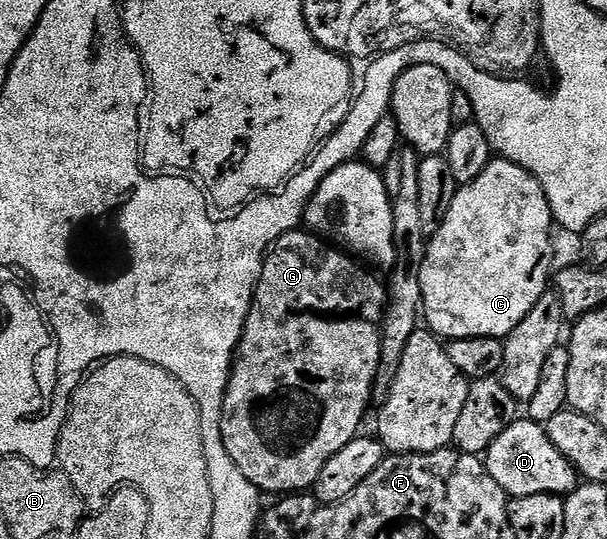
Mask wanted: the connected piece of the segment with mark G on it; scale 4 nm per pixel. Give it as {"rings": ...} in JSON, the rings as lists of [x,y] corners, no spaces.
{"rings":[[[296,229],[282,235],[263,260],[259,284],[255,286],[255,296],[249,309],[249,317],[243,326],[243,336],[231,360],[231,376],[227,382],[223,420],[221,421],[221,437],[225,441],[225,449],[229,449],[229,457],[237,461],[237,469],[253,481],[260,492],[283,491],[279,493],[307,493],[312,490],[321,477],[321,469],[349,441],[359,434],[359,426],[363,423],[363,414],[367,406],[372,406],[371,391],[375,388],[377,369],[381,361],[381,337],[383,336],[383,312],[387,306],[387,292],[384,284],[370,275],[366,266],[360,265],[352,256],[336,249],[332,244],[322,240],[318,235],[306,230]]]}

